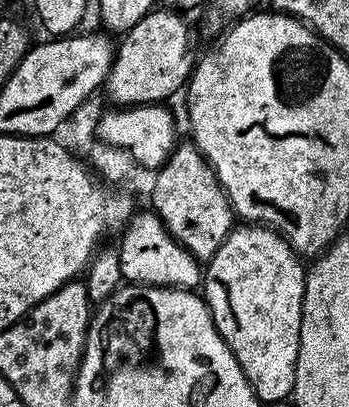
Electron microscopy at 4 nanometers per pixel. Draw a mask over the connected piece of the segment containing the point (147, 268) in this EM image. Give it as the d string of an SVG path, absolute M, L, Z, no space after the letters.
M151 210L137 211L128 221L118 241L122 274L130 284L152 284L155 288L196 290L202 284L202 264L195 260L166 230L160 217Z

